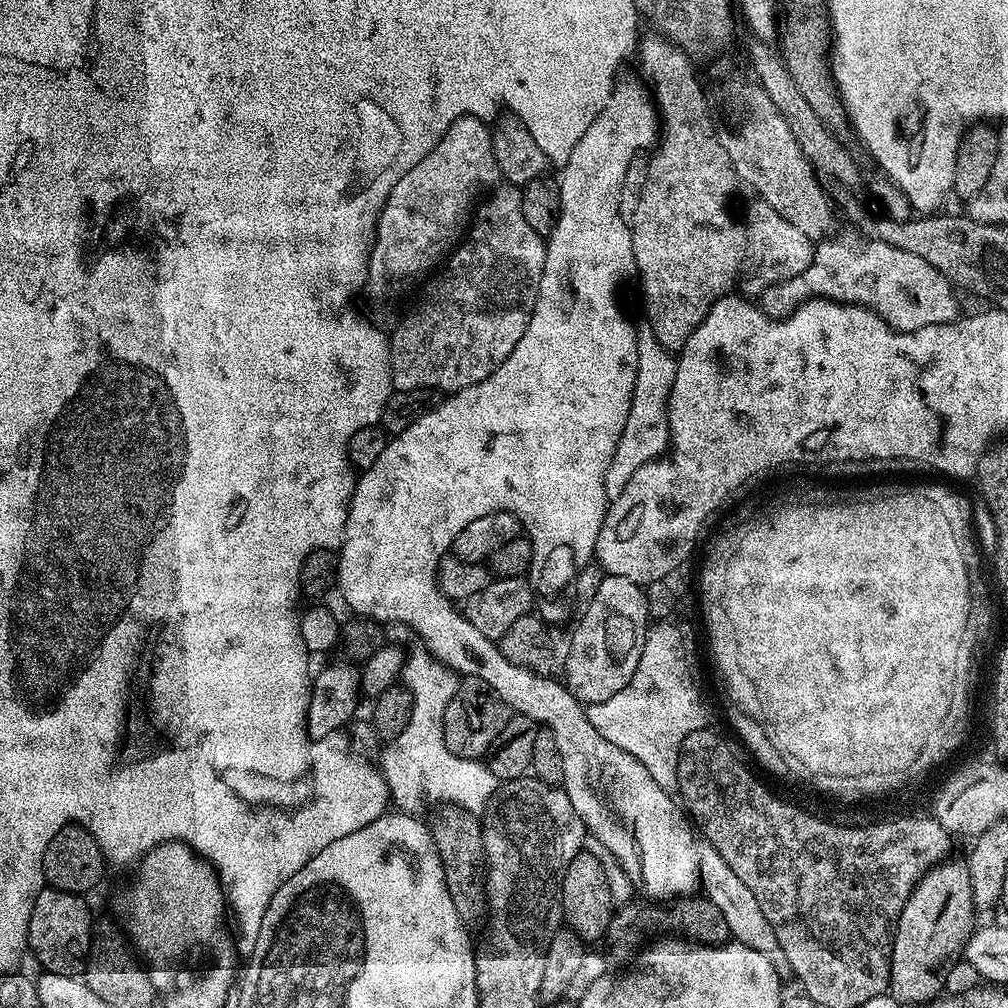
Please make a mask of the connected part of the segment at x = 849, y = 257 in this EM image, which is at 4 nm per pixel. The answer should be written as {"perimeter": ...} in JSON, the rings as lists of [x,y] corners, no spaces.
{"perimeter":[[[825,238],[815,245],[814,255],[806,266],[806,270],[802,270],[802,274],[798,274],[789,280],[783,280],[782,283],[770,286],[766,291],[760,293],[758,297],[758,307],[761,308],[767,316],[773,318],[789,316],[798,305],[805,304],[806,301],[817,298],[822,300],[836,300],[839,304],[861,304],[863,308],[869,308],[871,312],[876,313],[876,315],[879,316],[888,327],[894,329],[895,332],[913,332],[914,330],[922,330],[926,326],[950,324],[961,315],[960,308],[956,305],[955,294],[957,295],[957,293],[954,291],[953,285],[948,283],[948,280],[941,272],[934,270],[934,266],[930,266],[930,262],[925,262],[922,258],[918,258],[918,254],[910,254],[906,250],[898,250],[898,246],[890,246],[886,242],[878,242],[877,240],[865,239],[863,242],[860,242],[864,244],[847,244],[844,240],[831,239],[832,238]]]}

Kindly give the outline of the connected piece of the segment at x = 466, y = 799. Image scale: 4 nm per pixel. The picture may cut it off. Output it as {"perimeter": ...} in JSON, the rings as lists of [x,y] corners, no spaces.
{"perimeter":[[[419,650],[411,657],[410,655],[404,661],[404,669],[402,671],[402,684],[407,688],[412,696],[412,713],[410,714],[410,722],[406,722],[406,726],[402,730],[402,734],[398,734],[390,741],[383,745],[384,757],[378,761],[378,767],[384,773],[384,781],[388,787],[388,795],[391,803],[395,805],[399,811],[405,814],[420,814],[427,804],[437,806],[455,806],[470,812],[470,804],[474,798],[478,798],[480,794],[438,794],[440,792],[440,780],[446,776],[444,768],[452,768],[458,766],[454,764],[456,757],[450,749],[444,744],[444,715],[446,714],[446,706],[450,702],[454,691],[454,679],[451,671],[445,670],[427,651]]]}

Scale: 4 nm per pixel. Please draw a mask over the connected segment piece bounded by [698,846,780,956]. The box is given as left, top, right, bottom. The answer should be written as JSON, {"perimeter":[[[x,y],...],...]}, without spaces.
{"perimeter":[[[704,846],[699,849],[698,859],[700,861],[699,887],[702,892],[704,888],[703,895],[706,899],[714,902],[718,910],[722,910],[722,918],[726,918],[729,937],[735,943],[750,946],[766,956],[779,953],[778,938],[770,922],[766,922],[762,914],[762,906],[758,906],[753,892],[746,887],[746,882],[742,882],[742,878],[738,878],[738,874],[734,874],[734,870],[726,866],[726,858],[722,858],[722,854],[718,854],[713,848]]]}

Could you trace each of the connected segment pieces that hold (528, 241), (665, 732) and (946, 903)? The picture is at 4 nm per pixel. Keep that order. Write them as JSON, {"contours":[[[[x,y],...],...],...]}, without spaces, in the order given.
{"contours":[[[[507,182],[491,189],[487,199],[475,209],[466,238],[456,245],[439,271],[427,281],[429,284],[425,286],[420,301],[390,332],[388,353],[393,389],[397,392],[425,389],[451,394],[482,382],[495,368],[502,366],[514,346],[518,346],[518,338],[526,334],[547,253],[545,237],[536,232],[530,222],[526,222],[526,214],[522,214],[521,189]]],[[[672,622],[653,623],[640,647],[634,678],[630,678],[614,698],[587,705],[590,726],[606,742],[634,757],[649,770],[670,770],[676,757],[676,743],[701,721],[696,695],[684,672],[688,663],[680,632]]],[[[941,862],[914,886],[892,935],[890,994],[902,1006],[927,1005],[944,992],[946,974],[961,959],[964,947],[977,927],[978,910],[970,894],[967,863]]]]}

